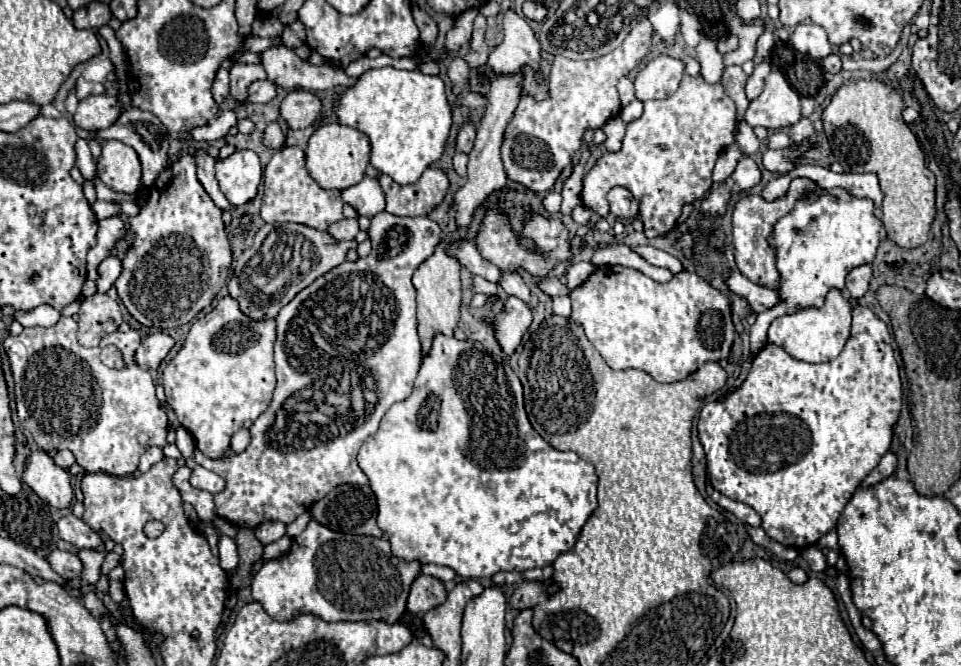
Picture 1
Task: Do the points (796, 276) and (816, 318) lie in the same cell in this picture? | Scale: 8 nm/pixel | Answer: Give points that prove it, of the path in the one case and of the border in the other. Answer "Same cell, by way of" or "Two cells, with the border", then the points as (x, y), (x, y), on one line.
Two cells, with the border (768, 342), (769, 327), (777, 317), (794, 313), (800, 308), (821, 308), (824, 305), (827, 293), (831, 289), (840, 289), (845, 293)

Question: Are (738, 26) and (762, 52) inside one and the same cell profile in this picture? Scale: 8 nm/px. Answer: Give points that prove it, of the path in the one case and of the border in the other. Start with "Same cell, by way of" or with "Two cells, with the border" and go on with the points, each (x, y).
Two cells, with the border (753, 60), (756, 55), (757, 41), (759, 40), (759, 37), (761, 37), (761, 35), (763, 35), (763, 33), (765, 33), (766, 31), (765, 23)

